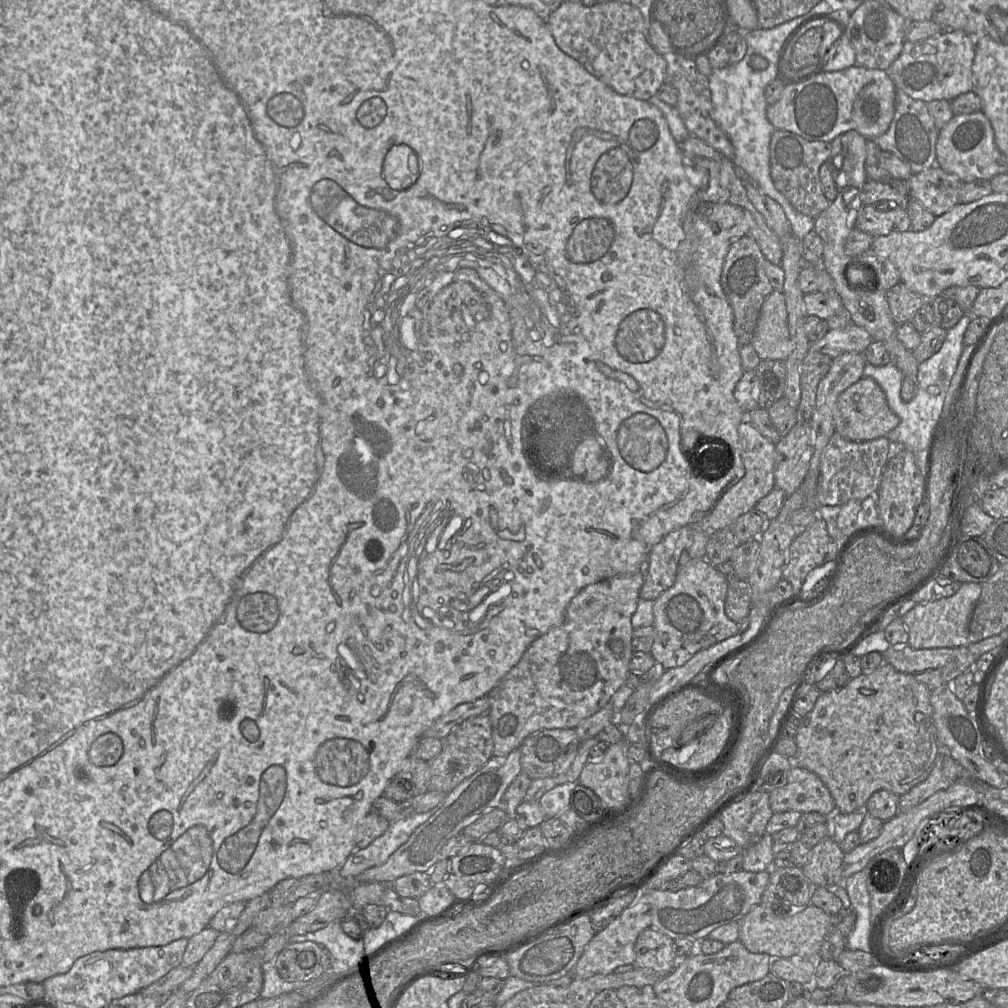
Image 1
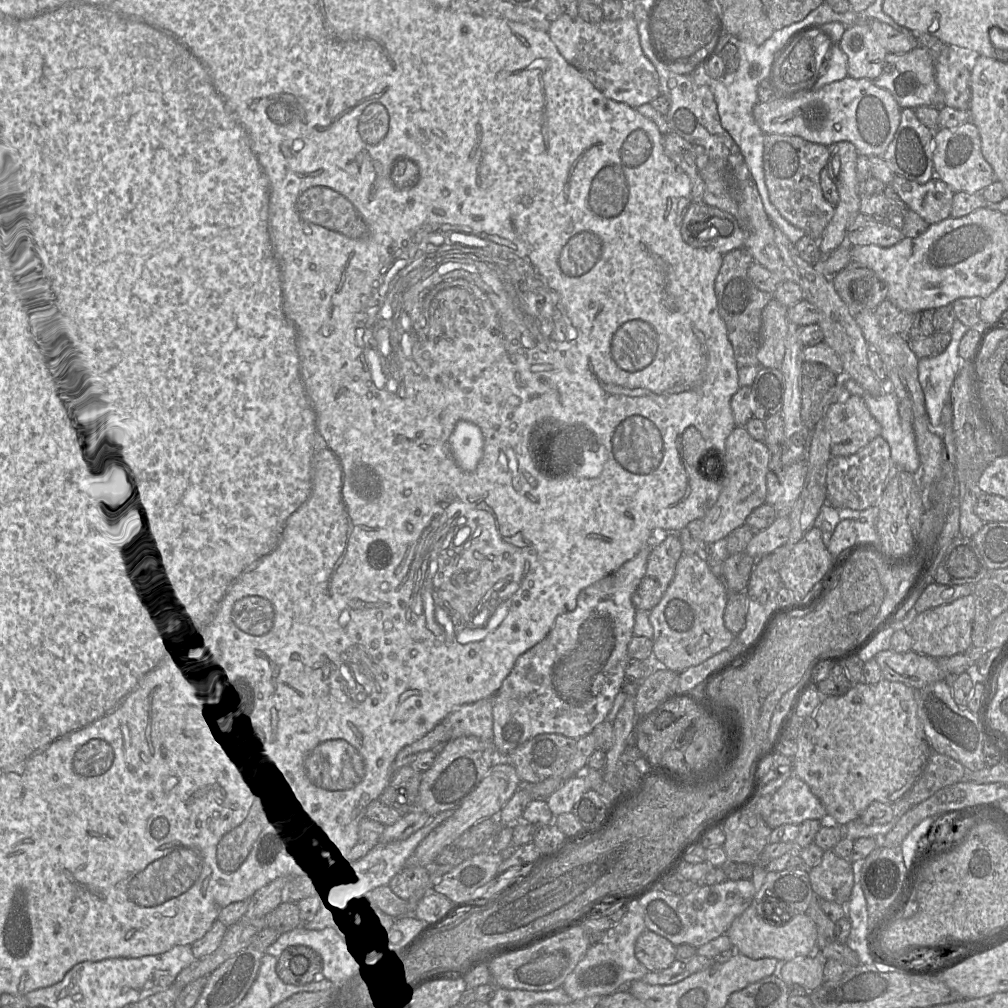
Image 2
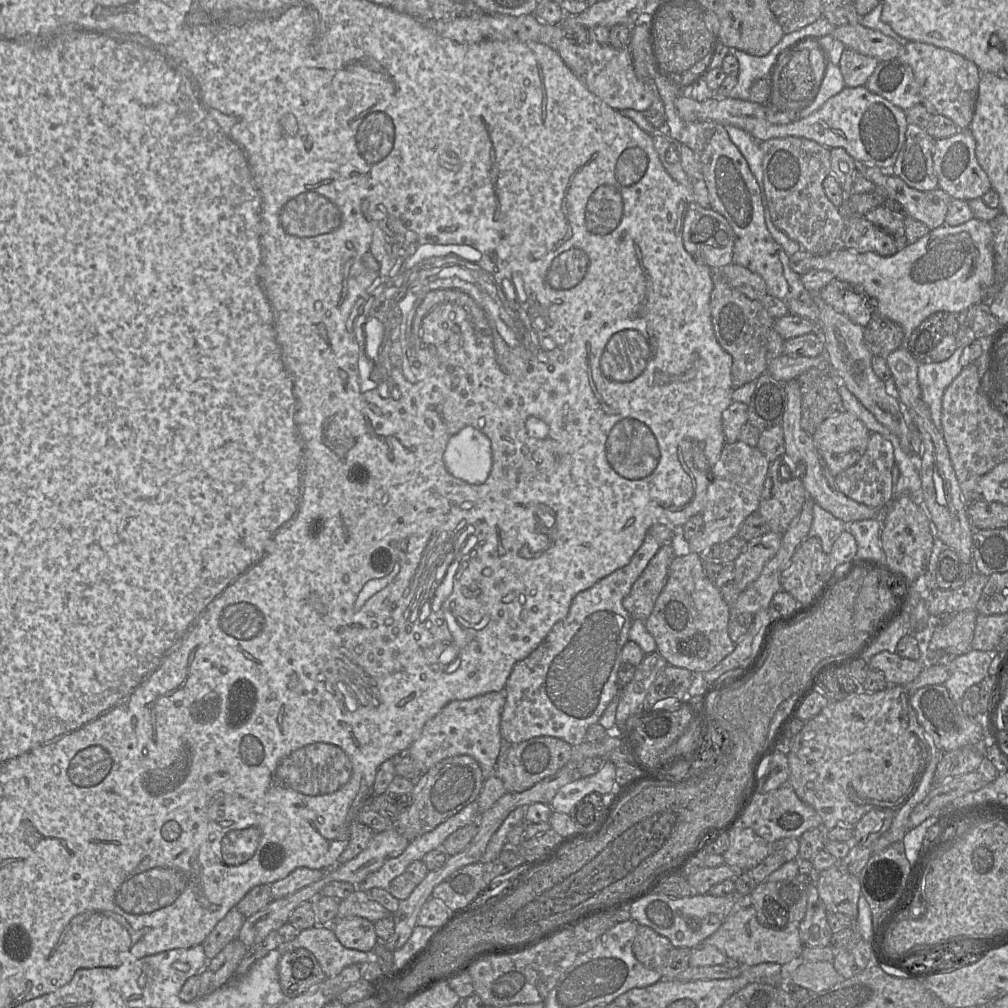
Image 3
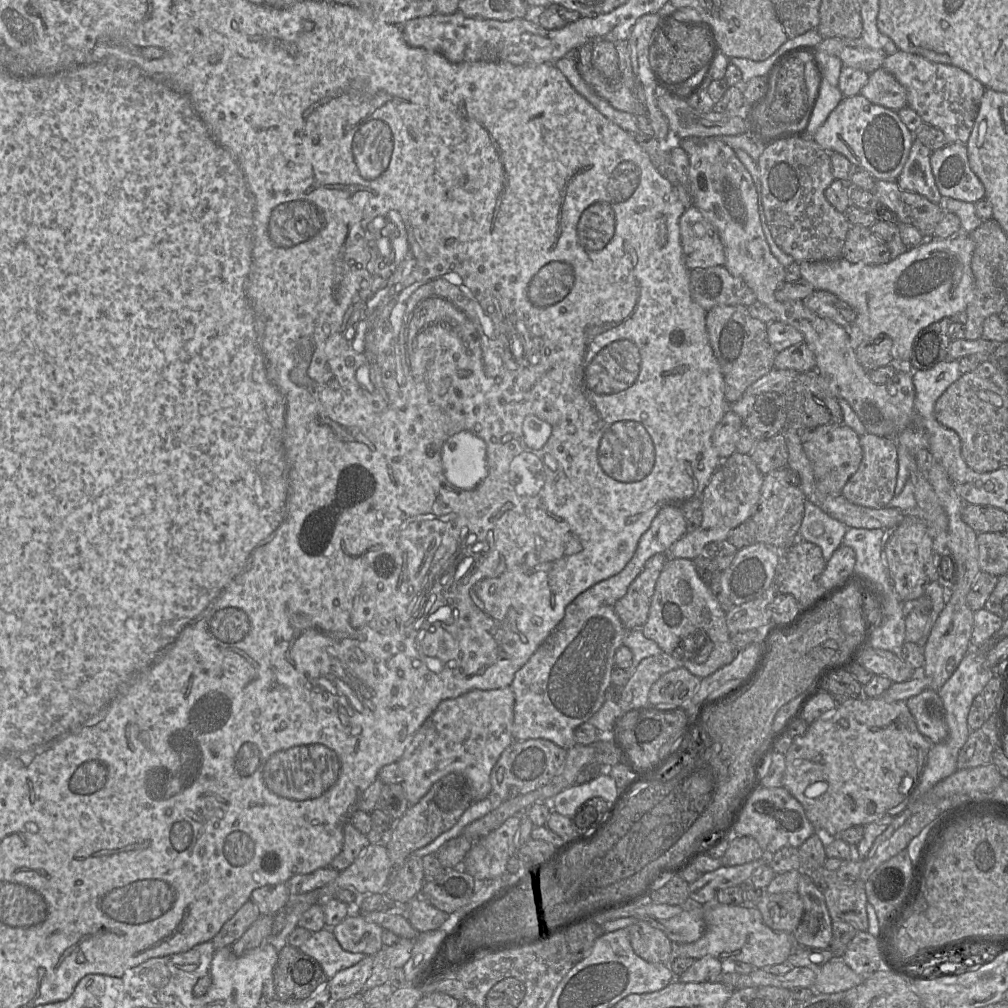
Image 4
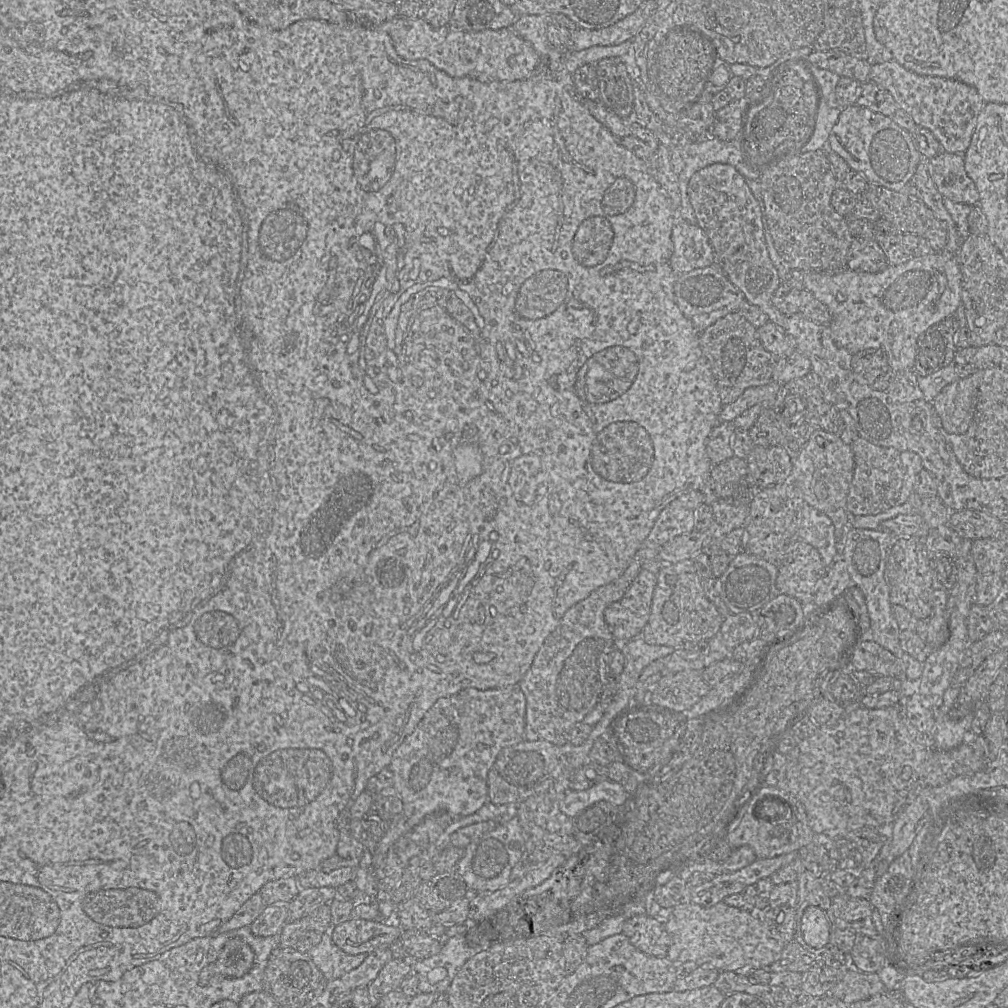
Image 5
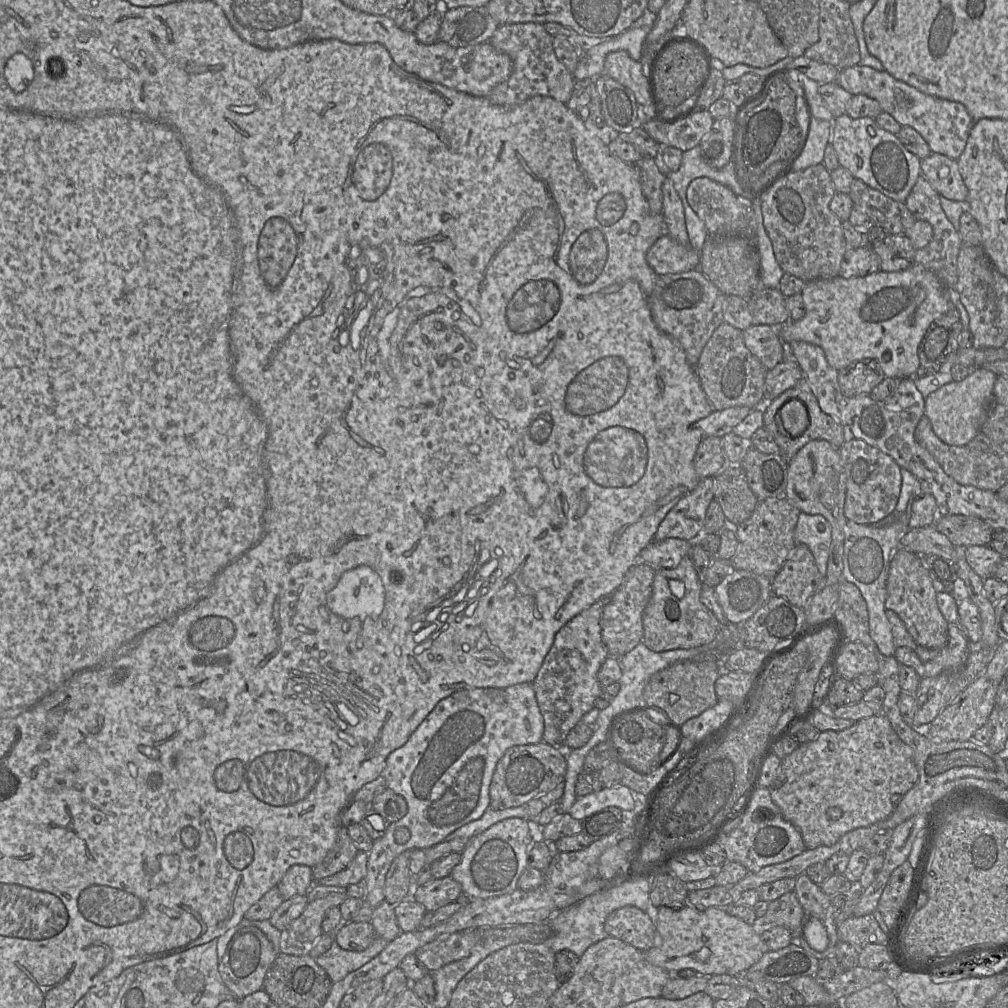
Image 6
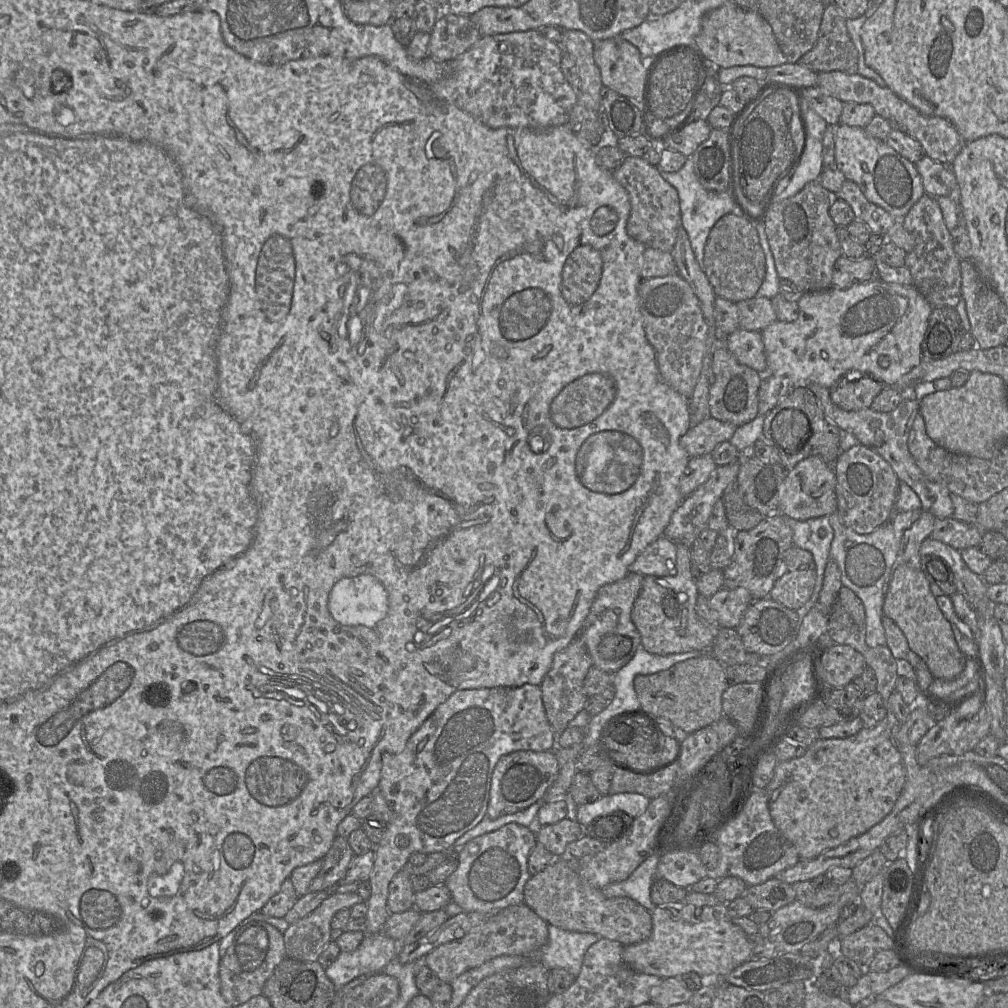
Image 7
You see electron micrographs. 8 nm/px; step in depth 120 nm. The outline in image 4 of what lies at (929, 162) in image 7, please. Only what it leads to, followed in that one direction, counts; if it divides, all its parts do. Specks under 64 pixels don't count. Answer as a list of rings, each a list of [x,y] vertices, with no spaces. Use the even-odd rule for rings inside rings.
[[[948,143],[932,151],[930,163],[943,198],[976,203],[985,197],[985,187],[970,167],[966,144]]]

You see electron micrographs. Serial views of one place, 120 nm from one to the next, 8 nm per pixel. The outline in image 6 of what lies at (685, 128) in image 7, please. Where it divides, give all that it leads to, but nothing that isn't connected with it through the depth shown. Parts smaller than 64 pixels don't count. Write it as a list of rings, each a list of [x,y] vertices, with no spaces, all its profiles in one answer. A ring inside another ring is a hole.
[[[709,110],[693,111],[674,121],[652,118],[642,121],[645,131],[662,147],[671,146],[687,151],[700,145],[709,134],[714,118]]]

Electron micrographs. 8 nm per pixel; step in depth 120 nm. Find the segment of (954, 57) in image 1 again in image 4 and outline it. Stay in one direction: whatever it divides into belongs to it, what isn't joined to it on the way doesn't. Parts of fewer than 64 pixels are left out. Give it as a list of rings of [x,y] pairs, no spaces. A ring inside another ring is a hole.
[[[883,67],[870,74],[860,94],[871,103],[896,112],[907,106],[906,89]]]

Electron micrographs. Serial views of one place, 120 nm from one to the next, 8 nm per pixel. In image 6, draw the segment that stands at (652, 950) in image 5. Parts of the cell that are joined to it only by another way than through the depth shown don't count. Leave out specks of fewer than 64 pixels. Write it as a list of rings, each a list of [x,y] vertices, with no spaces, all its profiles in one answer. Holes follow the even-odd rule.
[[[625,906],[612,912],[604,929],[610,937],[646,952],[656,945],[656,927],[651,917],[634,906]]]

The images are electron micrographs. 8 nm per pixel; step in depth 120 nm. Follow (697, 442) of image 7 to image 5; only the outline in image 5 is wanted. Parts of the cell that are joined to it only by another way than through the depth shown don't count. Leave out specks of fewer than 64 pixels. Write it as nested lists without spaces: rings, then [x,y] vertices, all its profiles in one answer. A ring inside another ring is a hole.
[[[772,380],[766,385],[747,388],[734,402],[722,407],[719,421],[734,421],[735,418],[756,404],[766,406],[767,403],[773,402],[781,386],[780,383]]]

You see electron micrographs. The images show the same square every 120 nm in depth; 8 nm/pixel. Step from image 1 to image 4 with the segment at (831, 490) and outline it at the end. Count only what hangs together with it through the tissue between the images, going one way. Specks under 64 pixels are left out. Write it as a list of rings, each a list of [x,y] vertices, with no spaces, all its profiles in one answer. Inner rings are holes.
[[[870,433],[860,436],[863,458],[857,471],[842,489],[842,495],[851,503],[872,508],[885,508],[894,497],[898,473],[898,450],[894,438],[885,438]]]

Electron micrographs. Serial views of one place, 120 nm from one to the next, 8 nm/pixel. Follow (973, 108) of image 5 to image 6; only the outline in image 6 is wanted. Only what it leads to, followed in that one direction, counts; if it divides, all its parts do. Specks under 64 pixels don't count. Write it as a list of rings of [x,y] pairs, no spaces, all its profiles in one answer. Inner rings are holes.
[[[858,65],[844,68],[839,71],[835,82],[853,96],[863,94],[878,101],[882,111],[889,113],[901,126],[914,128],[927,142],[931,153],[942,154],[957,161],[965,149],[975,121],[963,104],[925,94],[905,82],[895,79],[885,70],[877,71],[868,66]]]

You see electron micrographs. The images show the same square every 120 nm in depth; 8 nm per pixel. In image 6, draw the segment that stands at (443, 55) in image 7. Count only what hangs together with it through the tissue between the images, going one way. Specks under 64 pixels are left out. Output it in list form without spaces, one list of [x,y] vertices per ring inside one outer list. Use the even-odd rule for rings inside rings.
[[[461,6],[446,10],[438,40],[453,47],[477,45],[489,40],[499,27],[486,6]]]

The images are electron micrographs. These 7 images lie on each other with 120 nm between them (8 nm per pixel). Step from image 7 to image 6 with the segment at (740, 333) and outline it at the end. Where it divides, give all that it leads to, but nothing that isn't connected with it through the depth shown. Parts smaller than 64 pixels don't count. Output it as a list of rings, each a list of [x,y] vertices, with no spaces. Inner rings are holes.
[[[752,325],[743,331],[744,343],[767,370],[773,369],[785,358],[785,344],[776,328],[769,325]]]

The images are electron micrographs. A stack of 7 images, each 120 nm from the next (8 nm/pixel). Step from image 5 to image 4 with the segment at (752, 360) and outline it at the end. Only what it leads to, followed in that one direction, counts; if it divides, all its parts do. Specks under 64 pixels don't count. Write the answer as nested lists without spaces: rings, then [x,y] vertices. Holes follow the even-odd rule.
[[[719,305],[707,311],[706,329],[709,343],[721,367],[728,403],[739,400],[750,385],[774,368],[777,352],[769,343],[767,325],[753,318],[747,307],[742,305]]]

